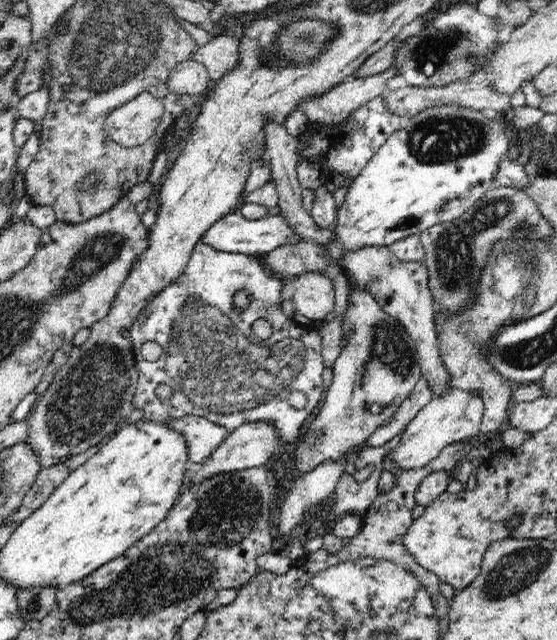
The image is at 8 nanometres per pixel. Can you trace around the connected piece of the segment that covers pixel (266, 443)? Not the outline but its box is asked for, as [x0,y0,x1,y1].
[182,421,280,491]

